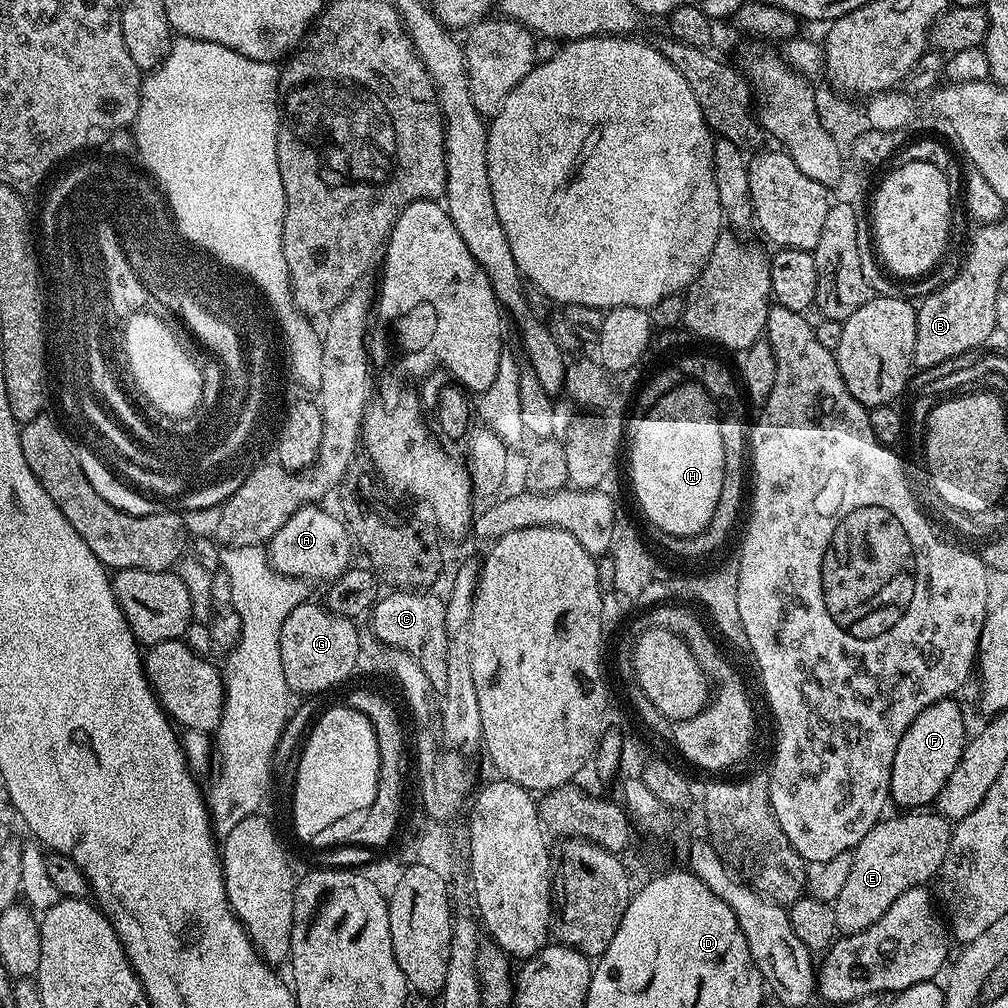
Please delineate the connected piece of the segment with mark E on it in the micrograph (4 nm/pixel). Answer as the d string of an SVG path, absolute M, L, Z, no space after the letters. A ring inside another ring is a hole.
M912 810L896 815L900 816L889 815L878 821L870 834L852 849L850 874L834 901L837 933L853 936L874 926L906 890L927 885L927 880L931 876L933 879L943 866L953 825L935 810Z

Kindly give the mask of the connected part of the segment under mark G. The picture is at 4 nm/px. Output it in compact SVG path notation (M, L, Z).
M305 602L294 606L286 622L282 622L280 657L282 674L286 674L289 693L301 692L304 698L312 698L315 692L328 692L351 678L357 671L358 648L362 632L345 616L339 616L325 608L323 603Z

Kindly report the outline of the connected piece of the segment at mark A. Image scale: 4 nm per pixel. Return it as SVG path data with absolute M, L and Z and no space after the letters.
M318 504L300 507L269 540L269 560L284 576L331 582L351 567L350 550L354 548L351 532L341 517L320 507Z

